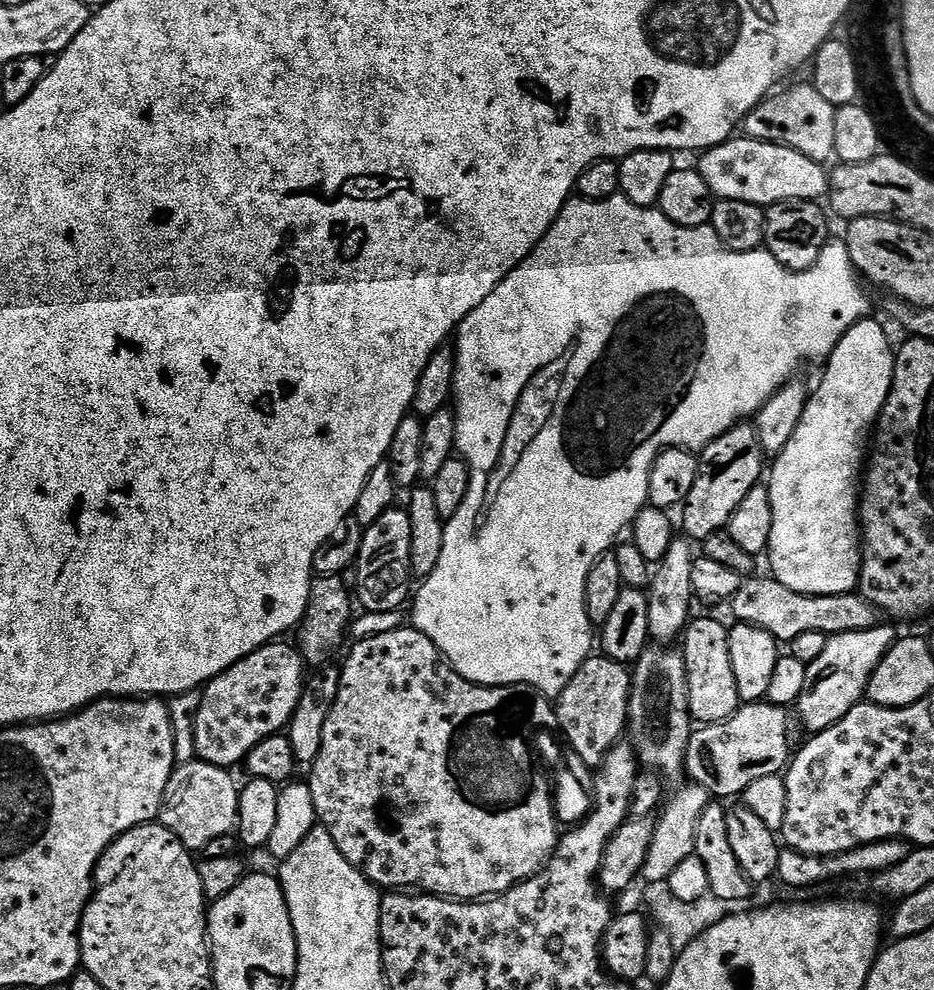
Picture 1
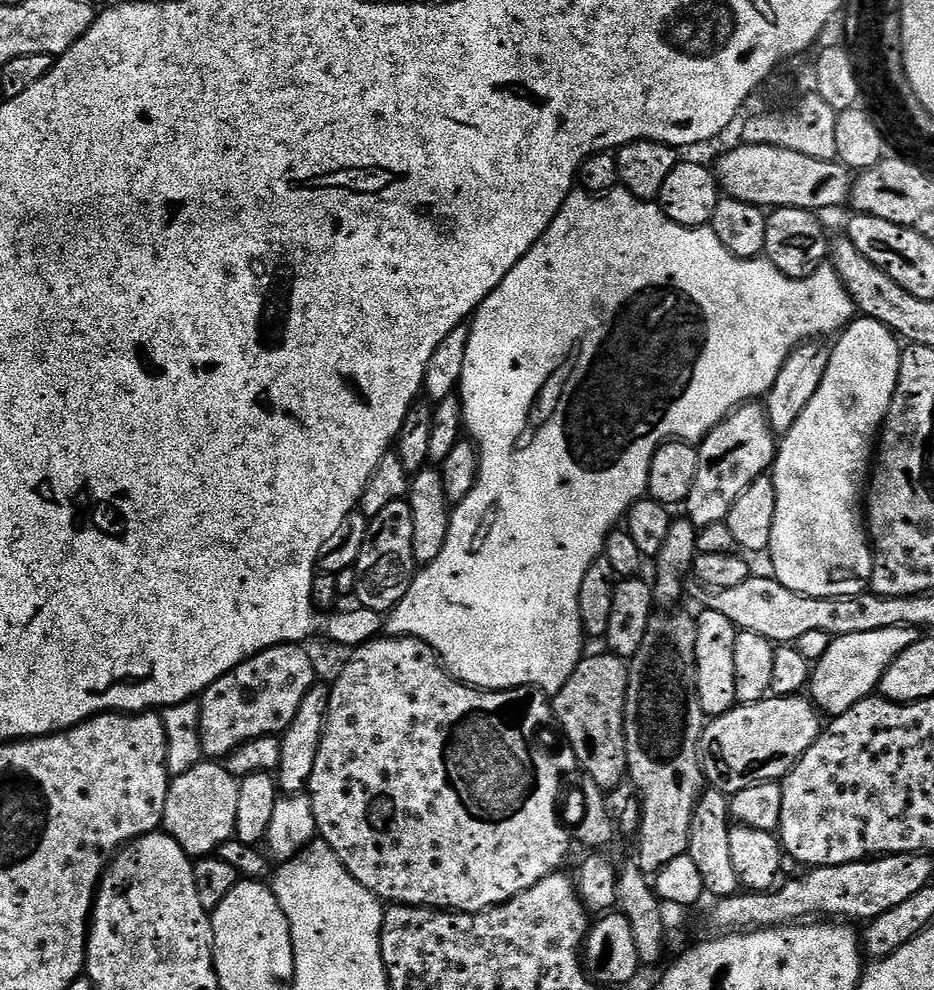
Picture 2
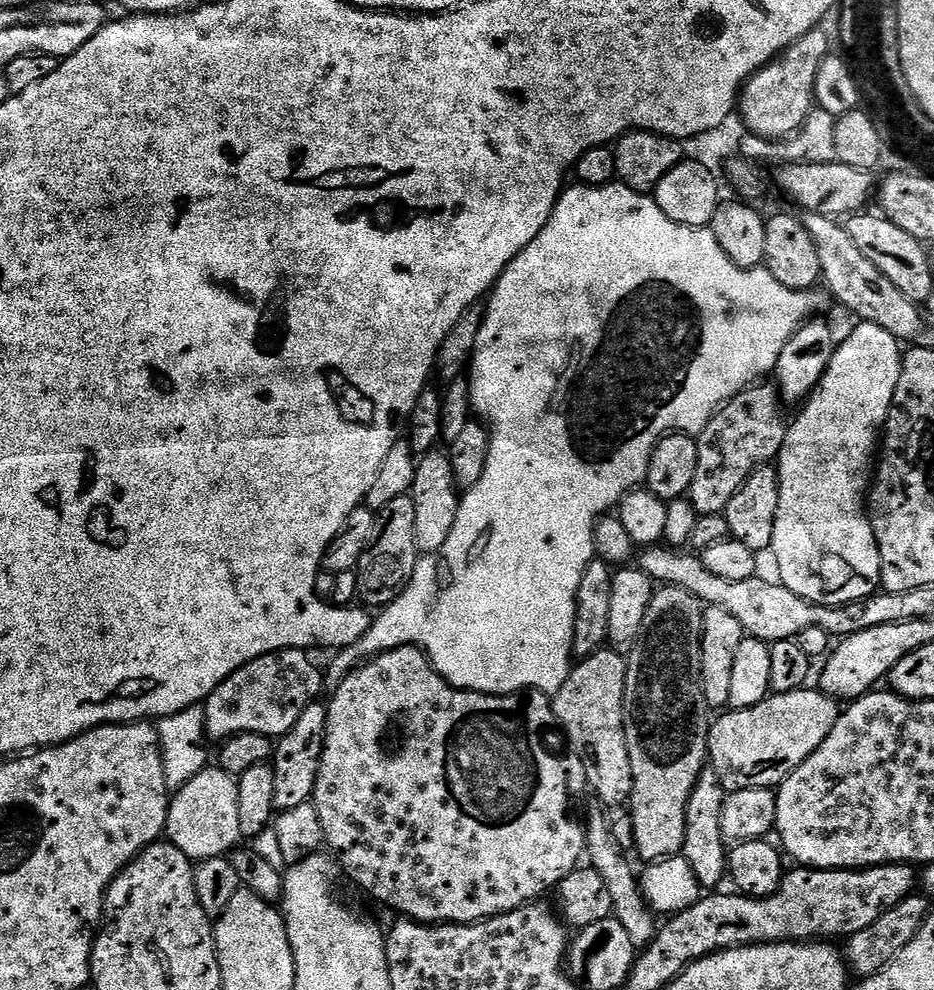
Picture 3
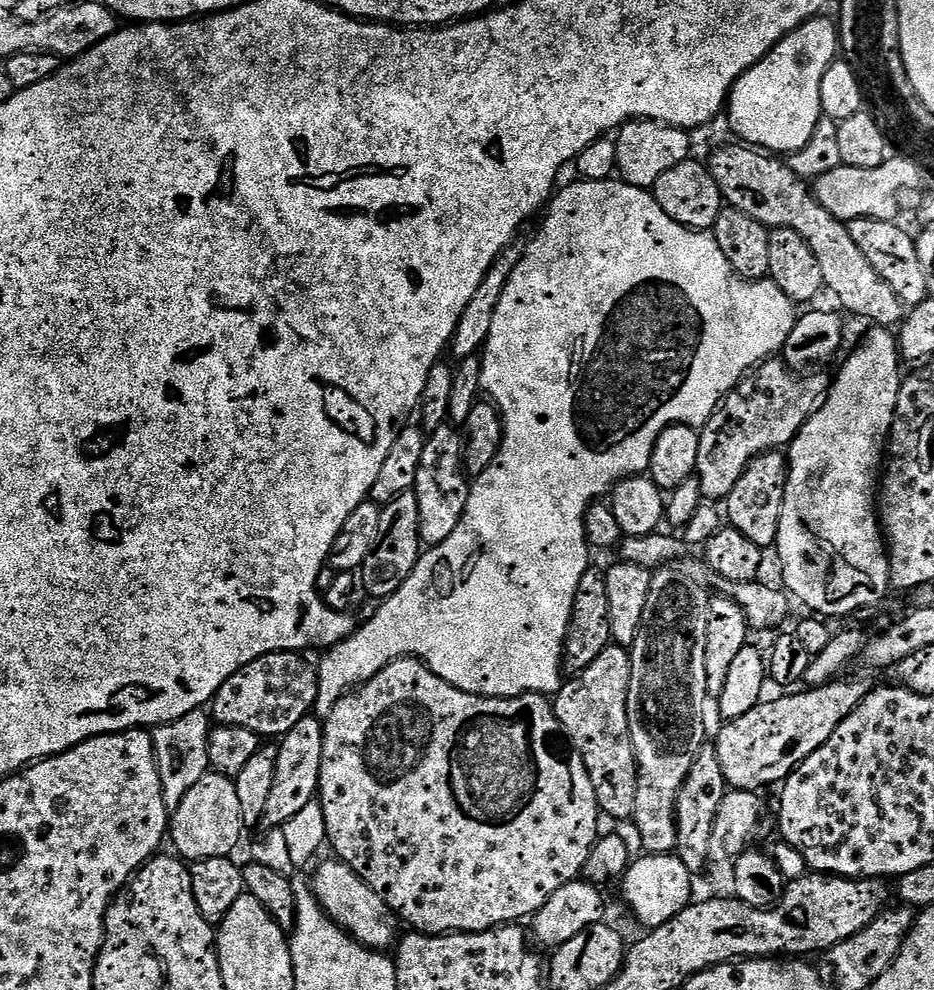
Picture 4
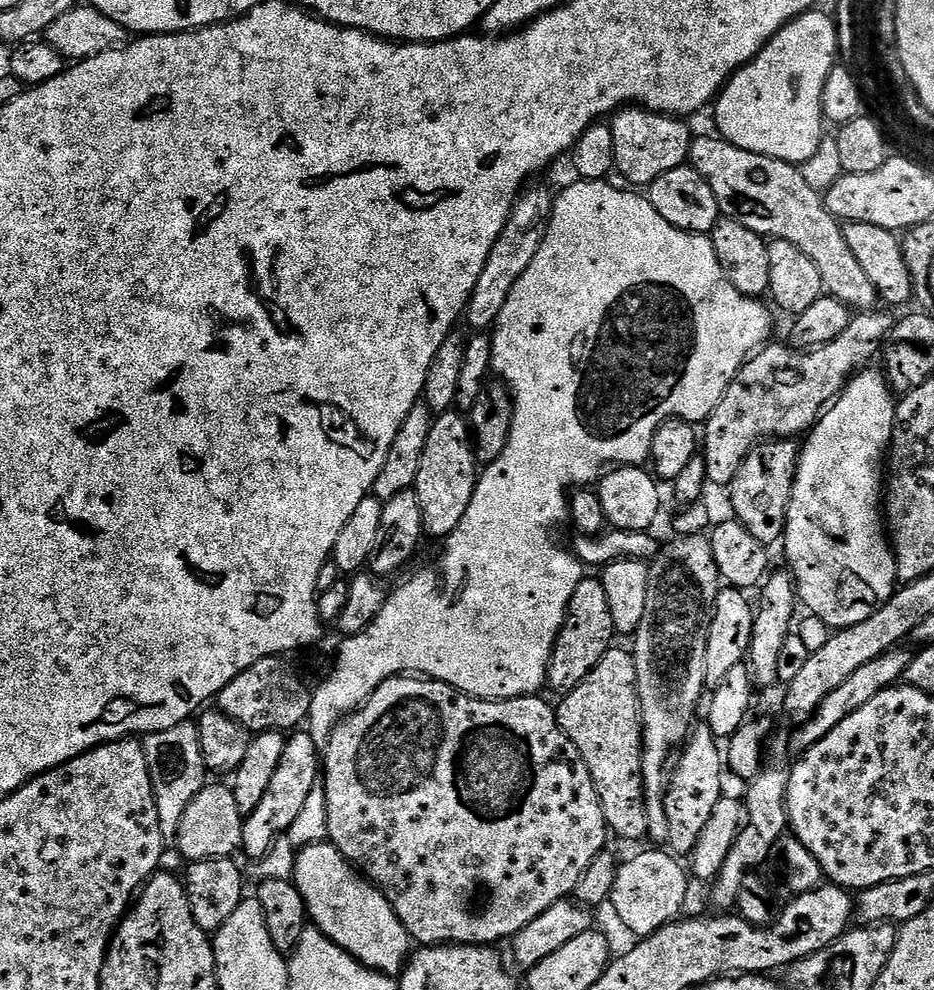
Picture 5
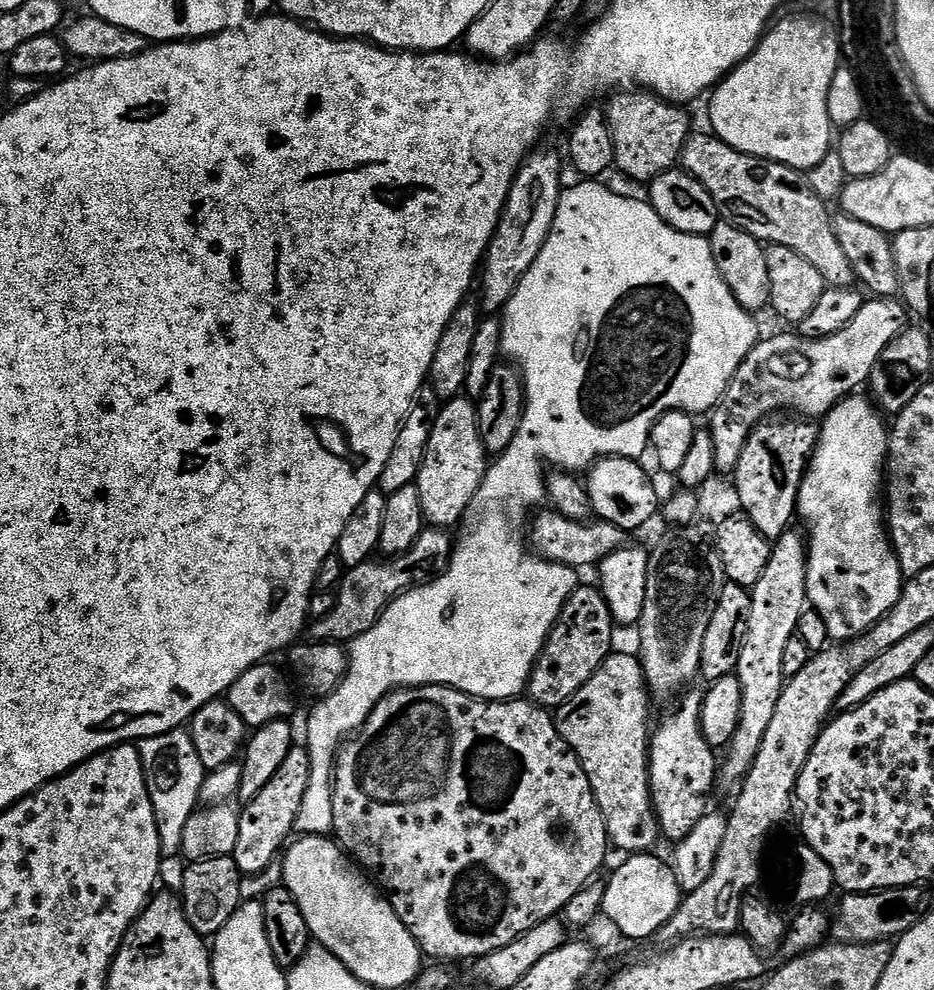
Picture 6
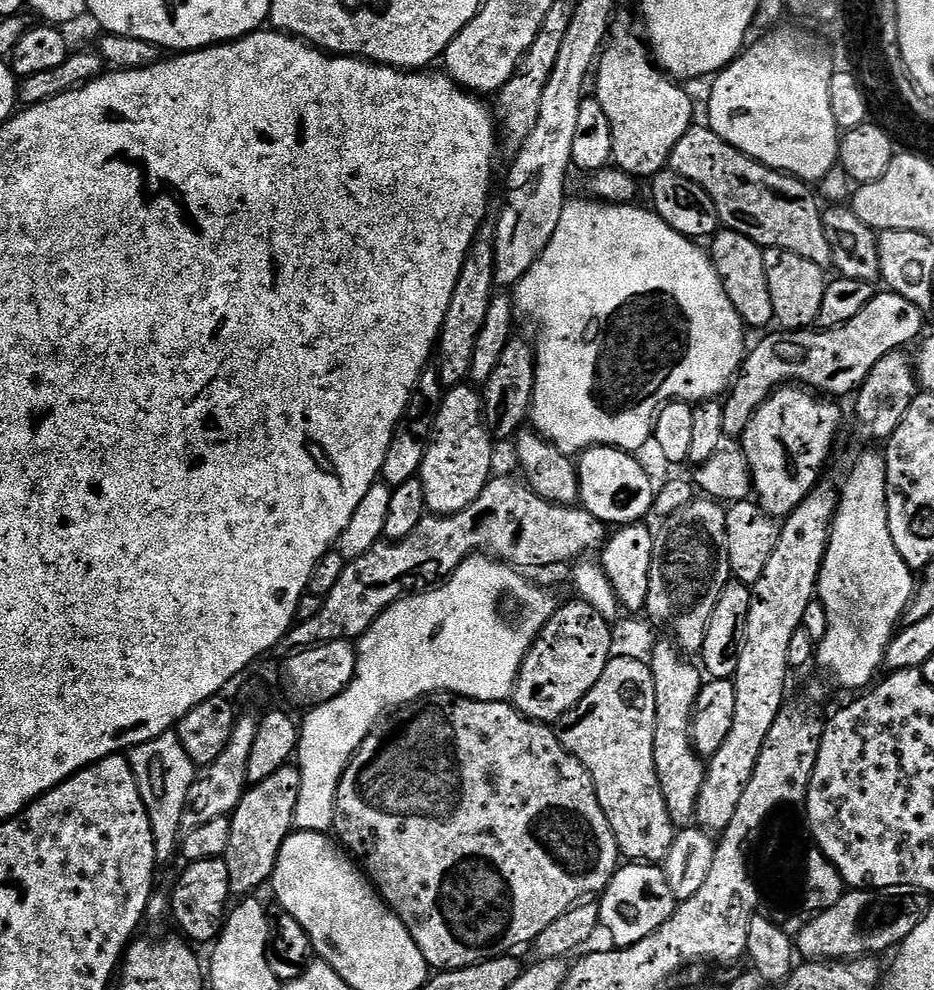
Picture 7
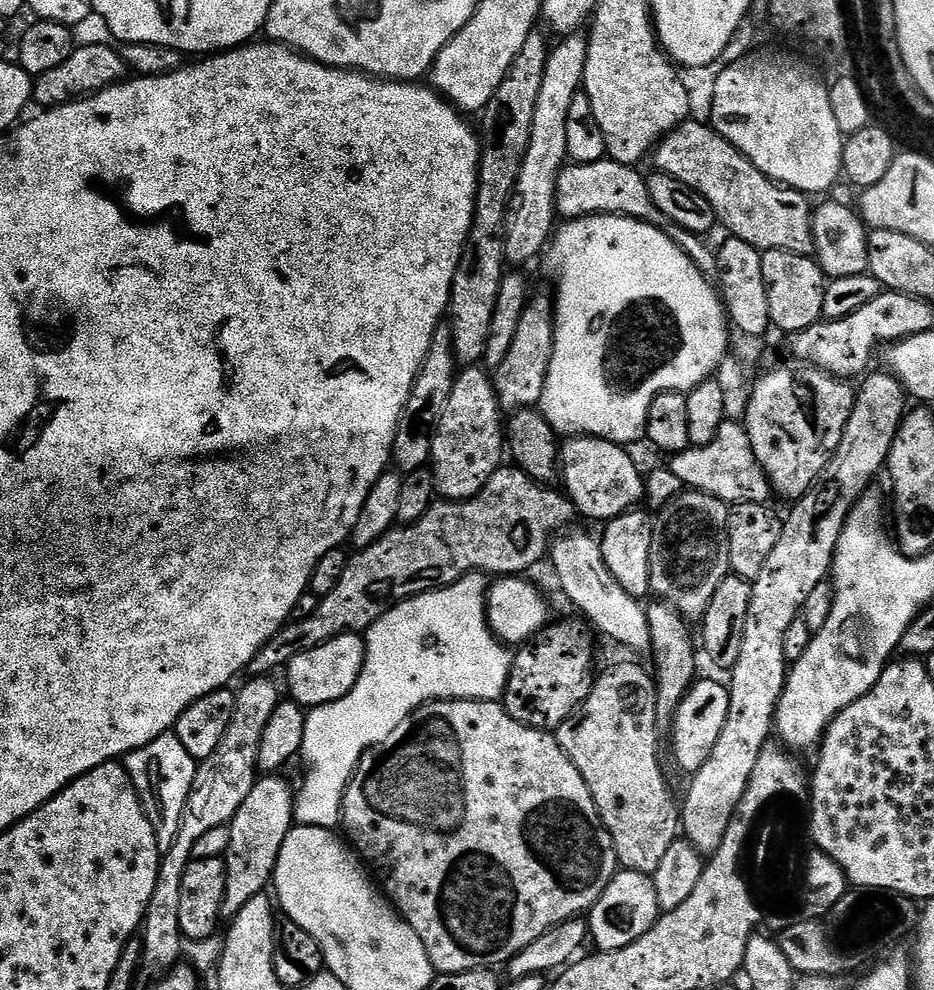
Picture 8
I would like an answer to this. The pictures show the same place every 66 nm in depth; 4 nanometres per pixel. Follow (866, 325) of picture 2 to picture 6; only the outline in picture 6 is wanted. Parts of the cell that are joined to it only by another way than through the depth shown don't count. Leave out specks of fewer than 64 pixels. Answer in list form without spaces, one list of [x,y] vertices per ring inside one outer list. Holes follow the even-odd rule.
[[[853,394],[846,400],[833,406],[828,415],[823,417],[818,428],[816,448],[812,451],[808,461],[808,471],[804,474],[804,481],[800,487],[800,493],[796,499],[796,511],[799,519],[812,520],[808,524],[806,536],[808,541],[808,573],[806,574],[806,590],[808,591],[808,604],[826,622],[829,637],[836,642],[854,640],[865,632],[872,631],[883,616],[900,601],[900,592],[904,588],[906,580],[900,570],[900,563],[896,557],[896,550],[890,543],[889,533],[886,531],[886,516],[882,511],[882,485],[886,480],[886,457],[888,455],[889,425],[884,424],[885,417],[878,411],[871,399],[863,400],[860,394]]]

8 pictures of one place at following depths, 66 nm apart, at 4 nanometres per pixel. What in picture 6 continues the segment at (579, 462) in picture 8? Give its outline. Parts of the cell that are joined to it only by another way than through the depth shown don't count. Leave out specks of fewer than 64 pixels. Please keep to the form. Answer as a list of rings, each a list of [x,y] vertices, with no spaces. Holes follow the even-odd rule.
[[[605,456],[604,459],[597,460],[587,473],[586,487],[593,513],[599,519],[618,526],[623,532],[635,533],[635,528],[650,523],[655,512],[657,515],[656,488],[636,460],[628,460],[625,456]]]

